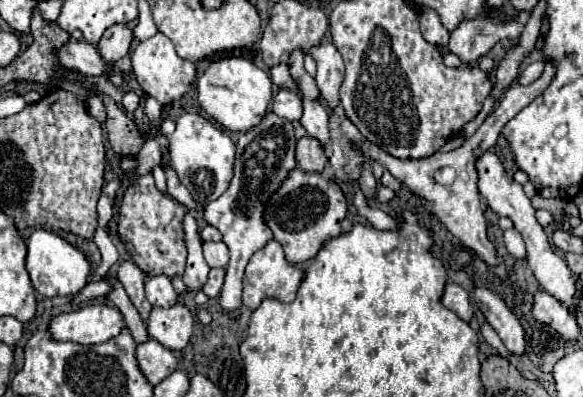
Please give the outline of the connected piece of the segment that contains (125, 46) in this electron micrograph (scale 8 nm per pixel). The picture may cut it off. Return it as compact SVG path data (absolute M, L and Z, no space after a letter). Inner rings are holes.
M114 24L104 32L104 36L96 44L96 48L98 48L100 56L104 56L104 60L108 60L108 64L114 64L122 56L128 54L130 42L132 42L132 30L126 24Z

